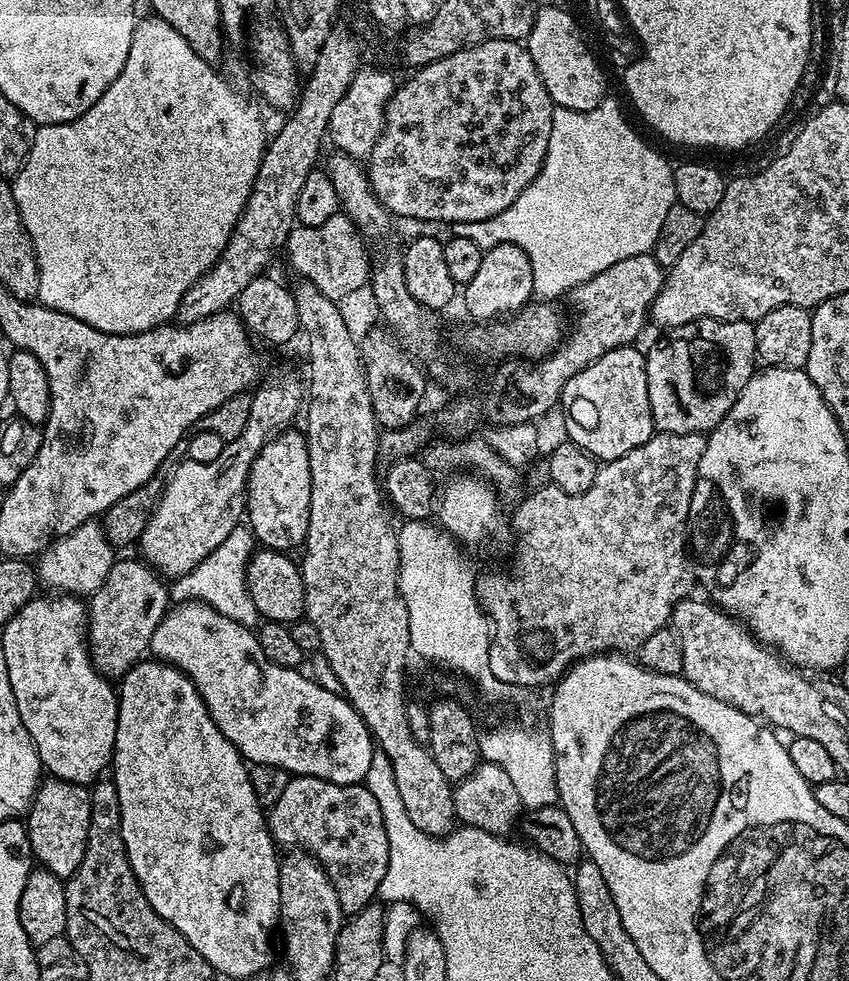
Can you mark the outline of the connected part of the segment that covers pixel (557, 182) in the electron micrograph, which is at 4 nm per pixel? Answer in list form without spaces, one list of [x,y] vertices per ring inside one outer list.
[[[606,98],[594,110],[579,112],[553,107],[550,142],[540,173],[530,186],[502,214],[477,224],[463,225],[462,235],[485,250],[499,244],[518,246],[530,258],[534,270],[533,293],[541,301],[550,302],[563,292],[571,293],[579,284],[593,280],[602,270],[631,256],[651,253],[656,239],[676,199],[676,177],[673,165],[667,164],[634,129],[628,125],[620,104]]]

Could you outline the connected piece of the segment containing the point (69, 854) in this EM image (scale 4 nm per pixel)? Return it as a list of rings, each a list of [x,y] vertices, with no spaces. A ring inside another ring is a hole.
[[[55,778],[45,779],[41,783],[36,790],[36,799],[26,812],[30,846],[39,867],[48,868],[61,878],[75,874],[78,866],[82,866],[82,858],[86,854],[91,809],[92,793],[85,785],[71,784]]]

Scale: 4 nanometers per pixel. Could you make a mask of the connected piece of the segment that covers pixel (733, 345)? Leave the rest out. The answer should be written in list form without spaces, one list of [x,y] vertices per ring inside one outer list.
[[[695,320],[671,329],[646,352],[653,425],[674,434],[711,432],[757,368],[756,329],[747,320]]]

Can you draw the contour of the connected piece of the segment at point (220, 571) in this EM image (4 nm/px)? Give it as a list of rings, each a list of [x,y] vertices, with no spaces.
[[[241,526],[230,530],[230,534],[226,534],[226,542],[222,542],[222,546],[214,550],[214,554],[202,558],[202,562],[198,562],[194,570],[179,577],[171,585],[171,595],[180,602],[200,600],[221,612],[226,618],[234,618],[234,622],[255,629],[258,624],[258,613],[248,593],[248,569],[257,548],[258,541],[253,536],[251,527]]]

